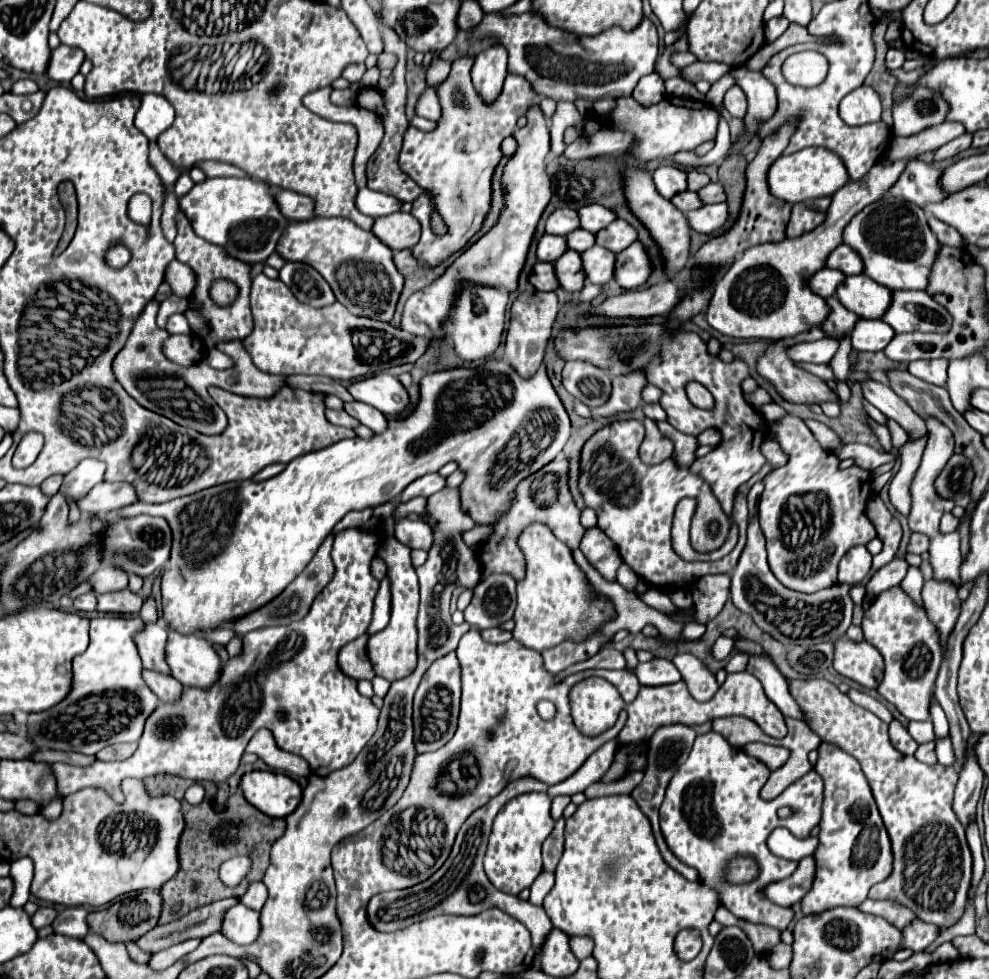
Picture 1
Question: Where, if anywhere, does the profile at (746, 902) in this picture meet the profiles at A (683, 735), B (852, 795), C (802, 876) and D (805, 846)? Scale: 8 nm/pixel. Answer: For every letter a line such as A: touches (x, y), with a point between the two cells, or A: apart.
A: touches (659, 816)
B: touches (822, 793)
C: touches (775, 882)
D: touches (792, 834)

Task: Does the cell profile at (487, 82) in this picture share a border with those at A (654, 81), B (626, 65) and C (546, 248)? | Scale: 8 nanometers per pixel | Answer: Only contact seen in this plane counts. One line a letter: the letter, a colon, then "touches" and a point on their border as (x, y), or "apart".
A: apart
B: touches (507, 53)
C: apart

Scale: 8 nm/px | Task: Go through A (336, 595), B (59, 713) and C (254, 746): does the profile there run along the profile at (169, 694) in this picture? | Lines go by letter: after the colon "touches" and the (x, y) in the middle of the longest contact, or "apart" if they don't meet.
A: touches (174, 701)
B: touches (148, 686)
C: apart

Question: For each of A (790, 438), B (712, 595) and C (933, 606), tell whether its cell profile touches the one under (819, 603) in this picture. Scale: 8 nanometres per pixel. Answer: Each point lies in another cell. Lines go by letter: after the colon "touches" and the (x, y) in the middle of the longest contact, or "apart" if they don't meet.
A: touches (774, 574)
B: touches (729, 587)
C: apart

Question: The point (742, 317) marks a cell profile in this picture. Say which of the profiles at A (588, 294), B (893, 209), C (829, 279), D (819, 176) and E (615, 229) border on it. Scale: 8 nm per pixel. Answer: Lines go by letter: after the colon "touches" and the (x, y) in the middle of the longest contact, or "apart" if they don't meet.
A: apart
B: touches (856, 214)
C: touches (810, 287)
D: touches (841, 186)
E: apart

